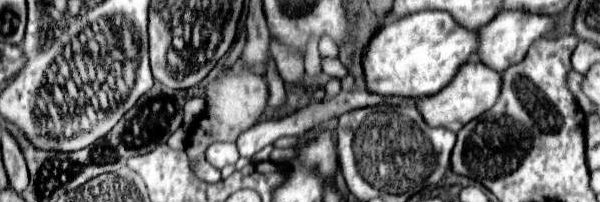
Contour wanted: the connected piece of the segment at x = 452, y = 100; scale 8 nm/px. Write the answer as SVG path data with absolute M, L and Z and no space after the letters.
M471 59L469 63L465 63L465 67L461 67L461 71L457 71L449 87L443 87L433 97L417 99L415 107L417 111L421 111L421 117L425 119L425 123L429 123L431 127L445 127L457 133L465 123L469 123L471 119L475 119L477 115L481 115L483 111L495 105L499 97L499 89L501 89L501 73L485 67L481 61Z

